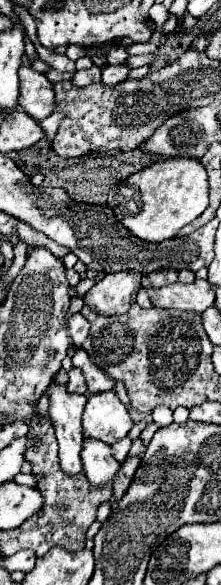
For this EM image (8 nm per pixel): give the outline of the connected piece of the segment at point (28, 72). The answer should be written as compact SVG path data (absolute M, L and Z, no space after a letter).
M26 64L20 66L18 74L20 74L20 98L18 98L18 104L34 120L44 120L54 110L52 82L44 74L38 74L36 70L32 70Z

